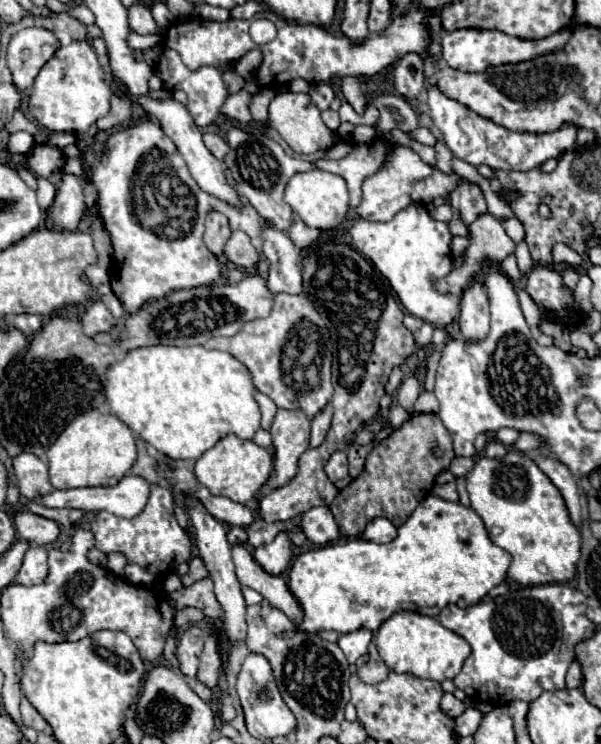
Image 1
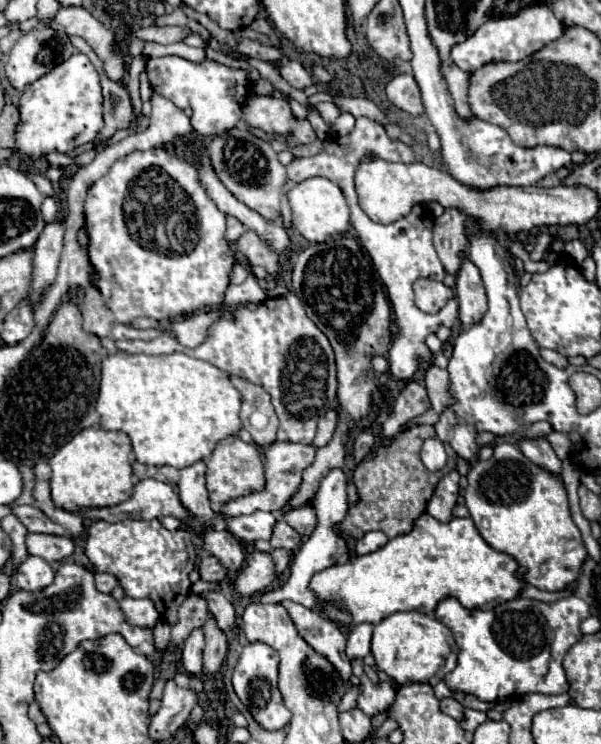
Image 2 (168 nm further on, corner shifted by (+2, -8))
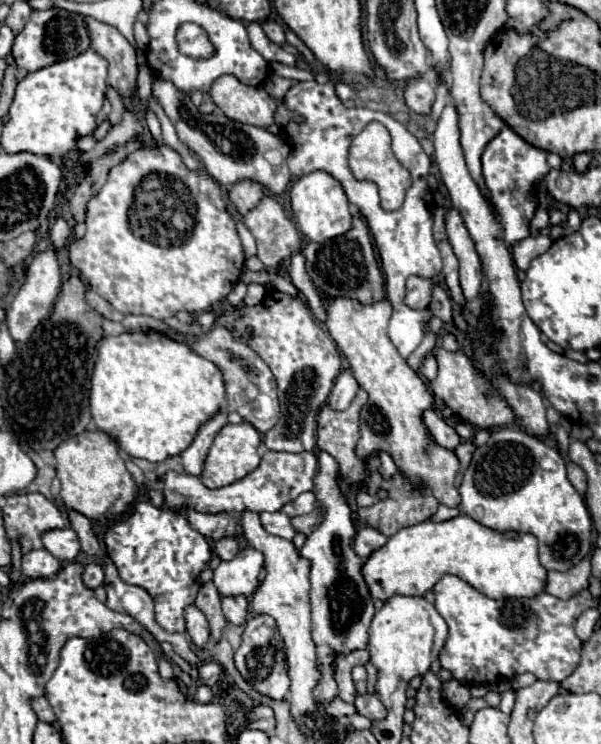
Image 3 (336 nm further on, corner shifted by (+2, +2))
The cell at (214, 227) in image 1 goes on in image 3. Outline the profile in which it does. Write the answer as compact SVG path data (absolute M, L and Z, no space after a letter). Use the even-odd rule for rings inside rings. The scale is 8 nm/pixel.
M244 179L238 181L230 187L230 201L232 205L238 209L240 215L246 215L254 205L258 205L258 201L266 195L266 189L262 183Z

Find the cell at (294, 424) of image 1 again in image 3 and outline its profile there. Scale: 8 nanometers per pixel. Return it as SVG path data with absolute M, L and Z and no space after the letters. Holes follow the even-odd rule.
M268 451L264 453L258 469L248 473L244 479L230 483L226 487L208 489L202 485L200 477L186 475L186 473L166 473L162 477L166 485L166 505L182 509L186 505L194 505L194 509L204 513L242 513L246 509L250 511L280 511L286 503L294 501L304 491L314 491L314 475L318 471L318 459L314 453L276 453Z

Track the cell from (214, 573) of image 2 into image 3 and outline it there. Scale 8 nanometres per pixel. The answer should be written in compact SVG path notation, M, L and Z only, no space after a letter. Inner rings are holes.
M232 535L232 537L222 537L216 547L214 547L216 555L222 559L222 561L230 561L236 557L236 553L240 551L240 543L238 543L238 537ZM236 551L236 553L234 553Z

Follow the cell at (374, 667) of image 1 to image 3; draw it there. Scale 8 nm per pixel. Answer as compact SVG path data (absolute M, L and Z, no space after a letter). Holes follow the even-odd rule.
M358 695L354 703L356 703L358 713L368 717L370 721L386 719L386 707L382 705L382 701L378 701L376 695Z

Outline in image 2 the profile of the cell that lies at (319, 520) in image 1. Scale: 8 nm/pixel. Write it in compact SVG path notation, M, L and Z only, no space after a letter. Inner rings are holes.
M312 505L290 509L288 513L284 513L284 521L304 537L310 537L318 525L318 517Z

